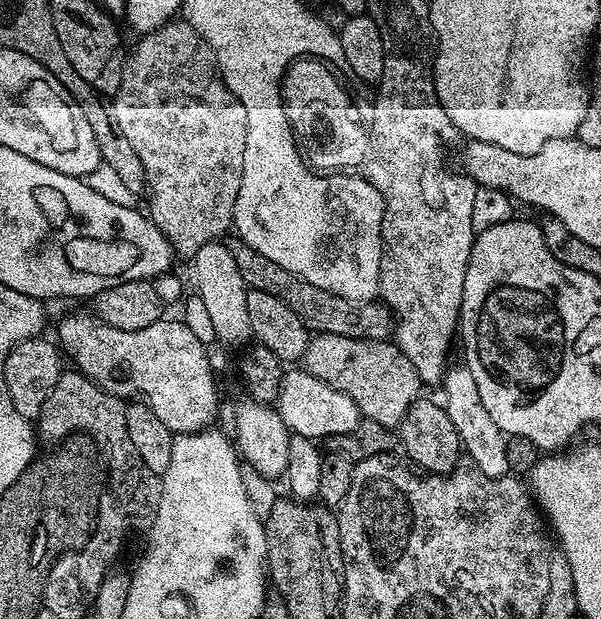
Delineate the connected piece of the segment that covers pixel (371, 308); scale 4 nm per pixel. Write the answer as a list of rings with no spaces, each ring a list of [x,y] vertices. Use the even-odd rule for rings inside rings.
[[[234,238],[232,242],[229,241],[228,247],[249,289],[269,292],[272,296],[276,296],[288,304],[311,333],[378,339],[380,341],[385,341],[393,333],[393,316],[382,302],[378,300],[358,302],[334,296],[332,292],[326,292],[324,288],[318,288],[317,285],[302,280],[298,275],[287,272],[286,268],[282,268],[274,260],[262,256],[239,238]]]

